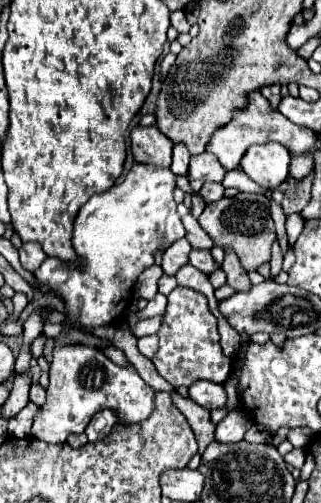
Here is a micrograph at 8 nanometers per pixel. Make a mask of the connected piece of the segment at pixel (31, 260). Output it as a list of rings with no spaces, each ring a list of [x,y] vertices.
[[[23,243],[23,247],[19,249],[19,259],[21,259],[21,265],[25,271],[35,271],[39,269],[39,265],[45,261],[45,253],[41,249],[41,245],[37,243]]]

